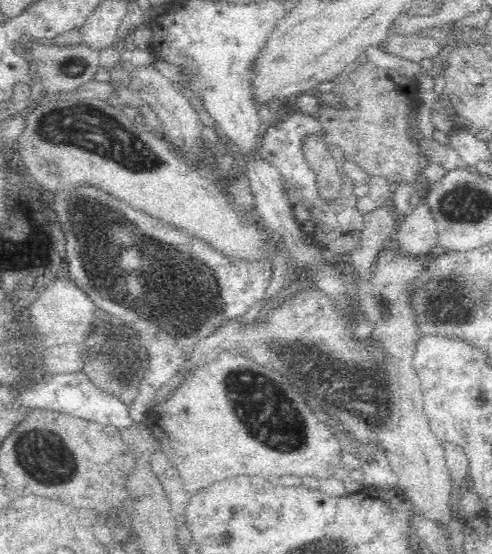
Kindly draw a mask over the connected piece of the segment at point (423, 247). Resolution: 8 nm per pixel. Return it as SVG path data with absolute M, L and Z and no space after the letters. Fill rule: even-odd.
M420 202L410 207L409 215L398 223L391 243L406 255L429 255L439 237L429 205Z

